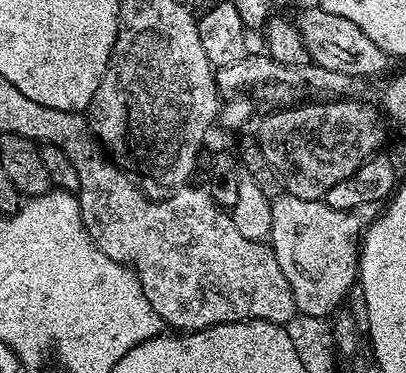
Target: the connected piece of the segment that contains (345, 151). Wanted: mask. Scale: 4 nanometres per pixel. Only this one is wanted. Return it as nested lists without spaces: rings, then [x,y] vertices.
[[[310,101],[307,107],[286,107],[257,120],[260,153],[281,177],[285,194],[325,200],[332,185],[352,177],[367,159],[383,150],[388,120],[381,110],[373,102],[342,102],[346,101]]]

